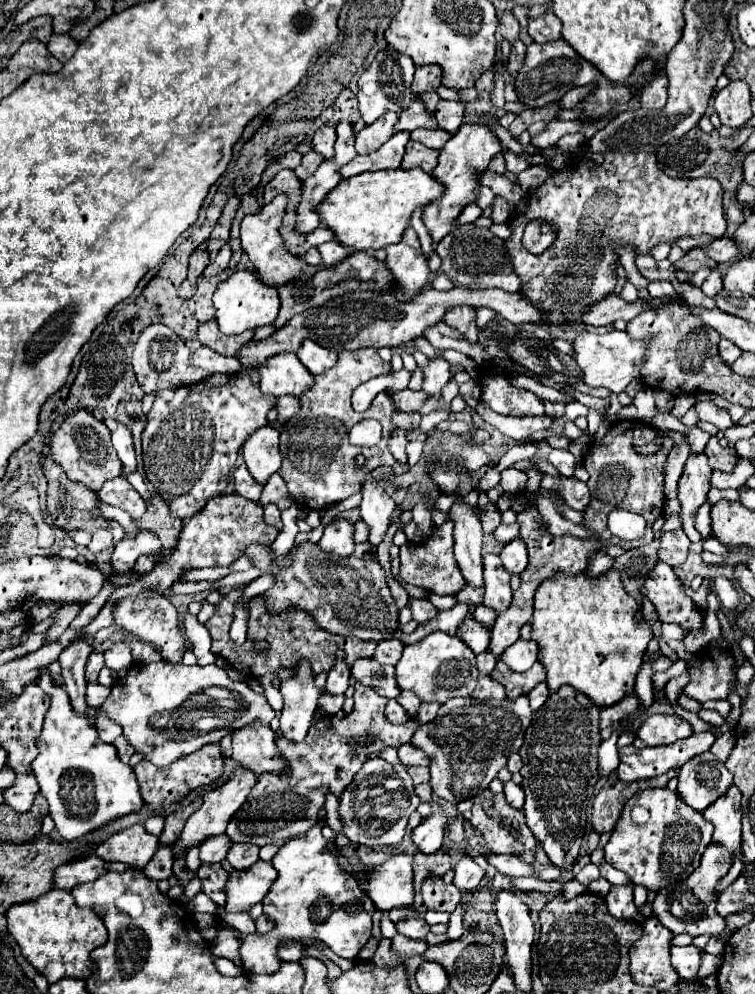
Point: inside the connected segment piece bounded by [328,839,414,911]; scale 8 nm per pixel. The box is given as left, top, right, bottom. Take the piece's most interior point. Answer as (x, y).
(389, 885)

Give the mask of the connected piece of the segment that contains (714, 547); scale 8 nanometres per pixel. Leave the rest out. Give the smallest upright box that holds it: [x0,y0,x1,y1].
[703,536,729,556]

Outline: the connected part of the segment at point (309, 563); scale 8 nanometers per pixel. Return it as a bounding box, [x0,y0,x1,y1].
[246,543,398,641]

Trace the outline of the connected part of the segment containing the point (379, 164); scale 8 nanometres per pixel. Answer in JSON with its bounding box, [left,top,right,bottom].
[340,133,410,179]

